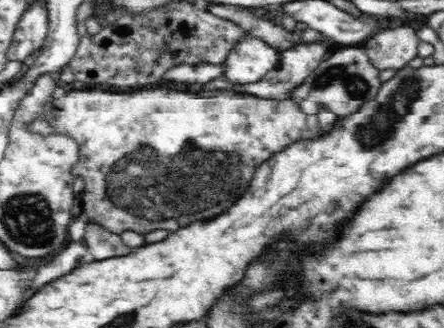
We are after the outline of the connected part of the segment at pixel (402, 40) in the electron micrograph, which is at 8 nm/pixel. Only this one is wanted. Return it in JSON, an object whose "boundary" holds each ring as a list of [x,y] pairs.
{"boundary":[[[411,27],[384,30],[365,43],[370,63],[380,71],[399,70],[418,57],[420,39]]]}

